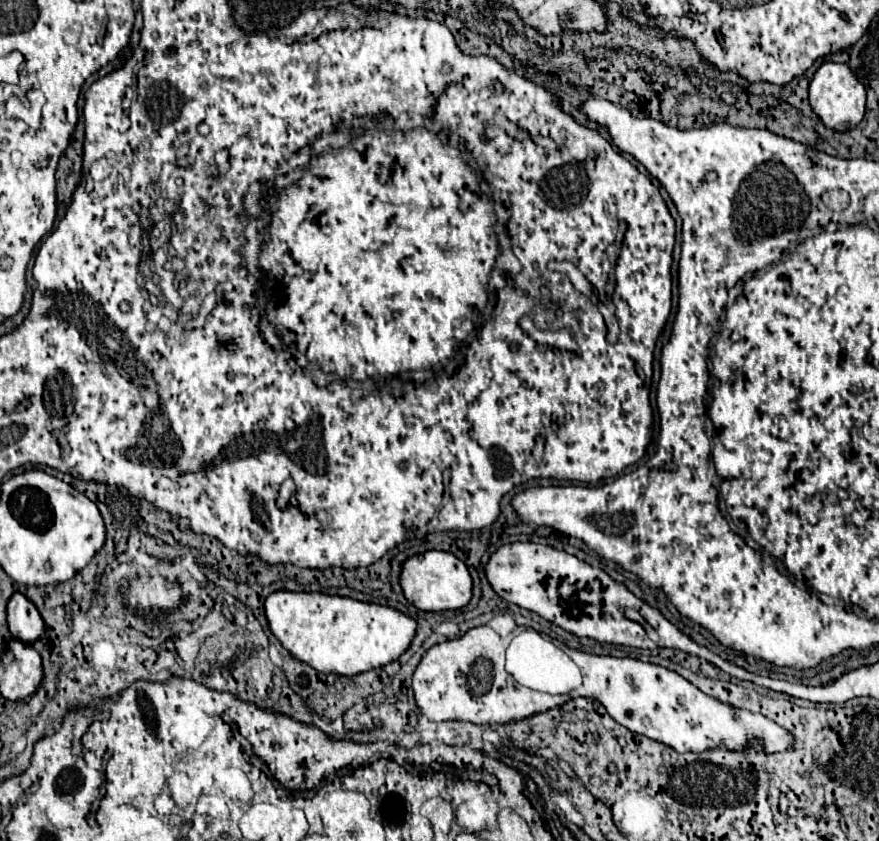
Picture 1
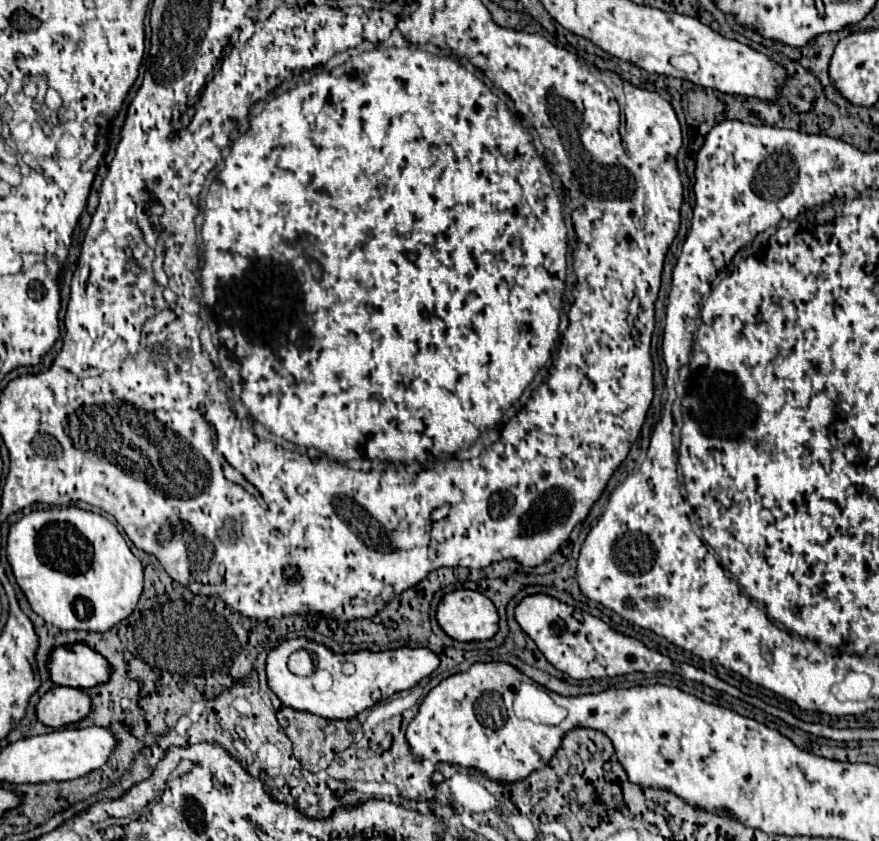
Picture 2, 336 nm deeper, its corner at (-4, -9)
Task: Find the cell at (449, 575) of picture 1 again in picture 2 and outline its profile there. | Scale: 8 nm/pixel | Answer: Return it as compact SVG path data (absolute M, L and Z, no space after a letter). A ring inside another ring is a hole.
M455 590L437 608L439 626L457 642L491 640L499 630L499 614L481 592Z

